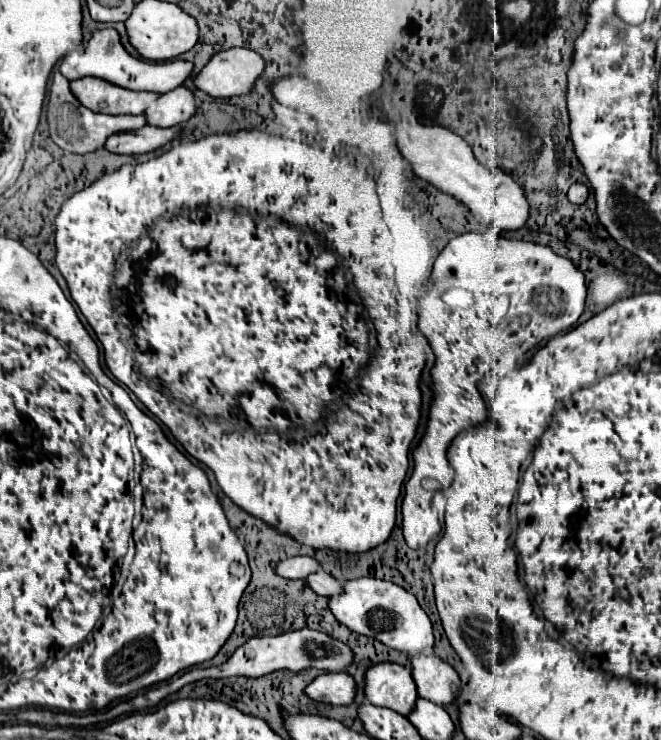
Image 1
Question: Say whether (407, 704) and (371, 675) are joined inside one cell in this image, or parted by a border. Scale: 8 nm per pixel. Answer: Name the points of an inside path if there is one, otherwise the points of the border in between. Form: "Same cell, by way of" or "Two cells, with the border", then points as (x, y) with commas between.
Same cell, by way of (405, 705), (391, 679)

